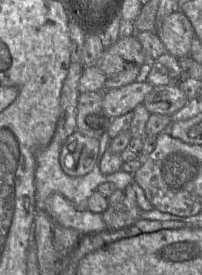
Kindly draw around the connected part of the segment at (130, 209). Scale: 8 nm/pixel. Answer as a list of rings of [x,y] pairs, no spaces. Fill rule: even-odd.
[[[128,185],[123,193],[124,197],[121,202],[109,206],[102,213],[107,231],[116,231],[132,226],[140,219],[142,210],[137,205],[136,195],[132,185]]]

